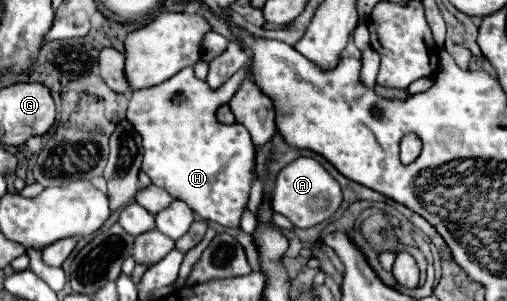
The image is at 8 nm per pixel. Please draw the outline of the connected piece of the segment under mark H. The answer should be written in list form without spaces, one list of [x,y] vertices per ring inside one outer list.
[[[247,62],[241,70],[237,70],[225,82],[225,86],[221,86],[219,90],[211,90],[203,80],[195,78],[193,68],[183,68],[163,84],[145,90],[135,90],[131,94],[129,110],[127,110],[127,120],[131,120],[133,128],[143,138],[145,150],[143,150],[141,170],[153,180],[155,186],[161,186],[177,200],[187,202],[187,206],[193,212],[197,212],[203,220],[217,222],[225,228],[239,228],[243,208],[247,206],[247,192],[251,186],[251,168],[253,168],[255,150],[247,128],[243,128],[241,124],[225,126],[215,118],[215,112],[221,104],[231,100],[233,92],[249,76],[251,76],[251,62]]]

